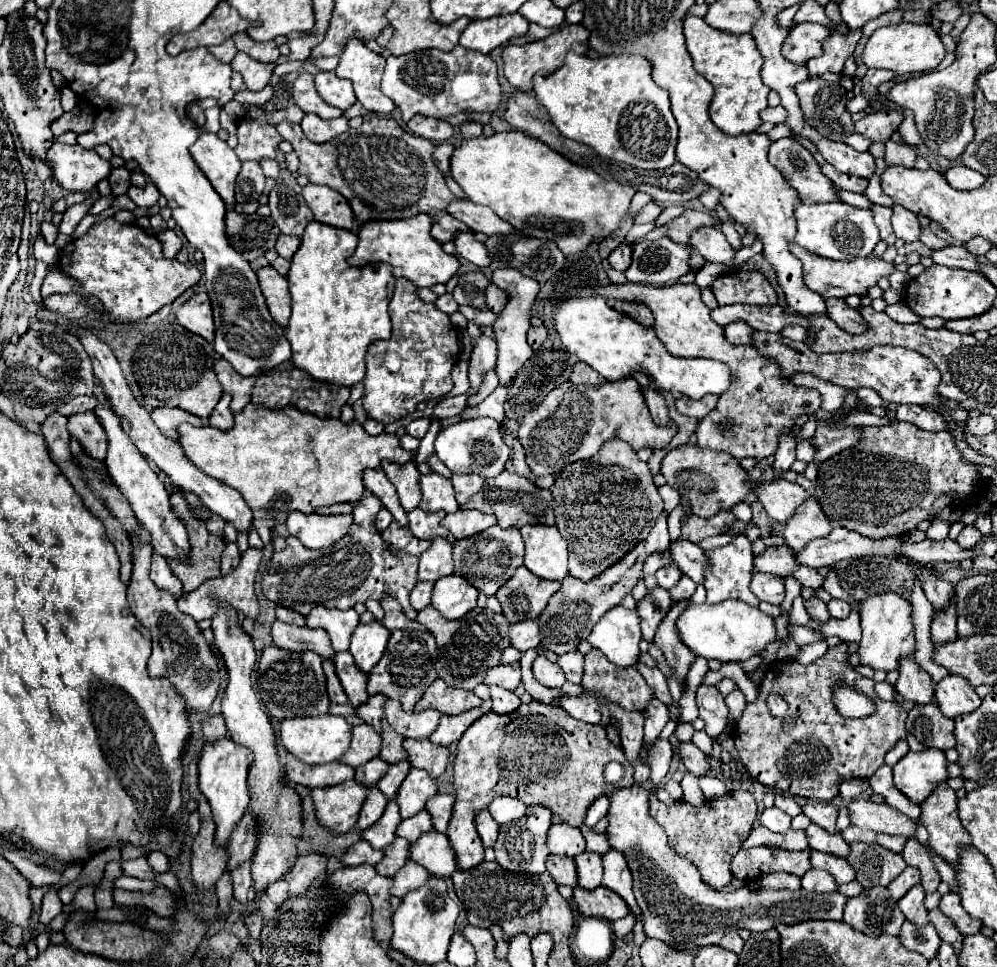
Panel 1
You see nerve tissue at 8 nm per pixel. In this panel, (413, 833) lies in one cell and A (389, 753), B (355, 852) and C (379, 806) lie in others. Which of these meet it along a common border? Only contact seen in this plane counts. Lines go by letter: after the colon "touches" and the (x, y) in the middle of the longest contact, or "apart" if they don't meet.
A: apart
B: apart
C: apart

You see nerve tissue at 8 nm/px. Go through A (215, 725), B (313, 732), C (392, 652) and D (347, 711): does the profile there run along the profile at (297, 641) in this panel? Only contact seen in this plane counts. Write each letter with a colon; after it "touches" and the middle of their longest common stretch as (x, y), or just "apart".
A: apart
B: apart
C: apart
D: apart

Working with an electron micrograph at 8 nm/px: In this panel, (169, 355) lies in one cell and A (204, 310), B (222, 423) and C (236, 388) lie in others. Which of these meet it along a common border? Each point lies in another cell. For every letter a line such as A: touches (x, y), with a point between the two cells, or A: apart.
A: touches (194, 332)
B: touches (215, 406)
C: touches (217, 376)

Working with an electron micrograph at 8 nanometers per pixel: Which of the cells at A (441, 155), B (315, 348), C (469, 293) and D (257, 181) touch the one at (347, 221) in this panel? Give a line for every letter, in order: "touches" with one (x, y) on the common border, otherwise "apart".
A: apart
B: touches (334, 226)
C: apart
D: apart

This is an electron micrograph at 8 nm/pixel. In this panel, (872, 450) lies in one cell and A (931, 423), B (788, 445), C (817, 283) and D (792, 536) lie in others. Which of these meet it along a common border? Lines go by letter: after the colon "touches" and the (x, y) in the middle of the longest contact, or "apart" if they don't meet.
A: touches (918, 427)
B: apart
C: apart
D: touches (823, 510)

